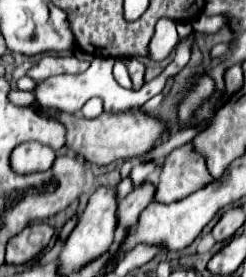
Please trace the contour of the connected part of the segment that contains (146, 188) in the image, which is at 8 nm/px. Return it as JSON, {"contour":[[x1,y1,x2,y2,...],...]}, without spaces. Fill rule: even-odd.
{"contour":[[145,181,143,185,135,187,127,197,123,197,119,201,119,225,117,225,117,231,115,231,115,239,121,239,125,229,135,225,141,211,153,201,155,197,155,185,151,181]]}

